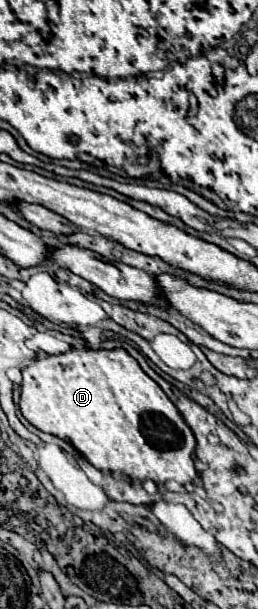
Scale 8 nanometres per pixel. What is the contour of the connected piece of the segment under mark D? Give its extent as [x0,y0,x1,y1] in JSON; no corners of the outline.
[20,348,198,486]

